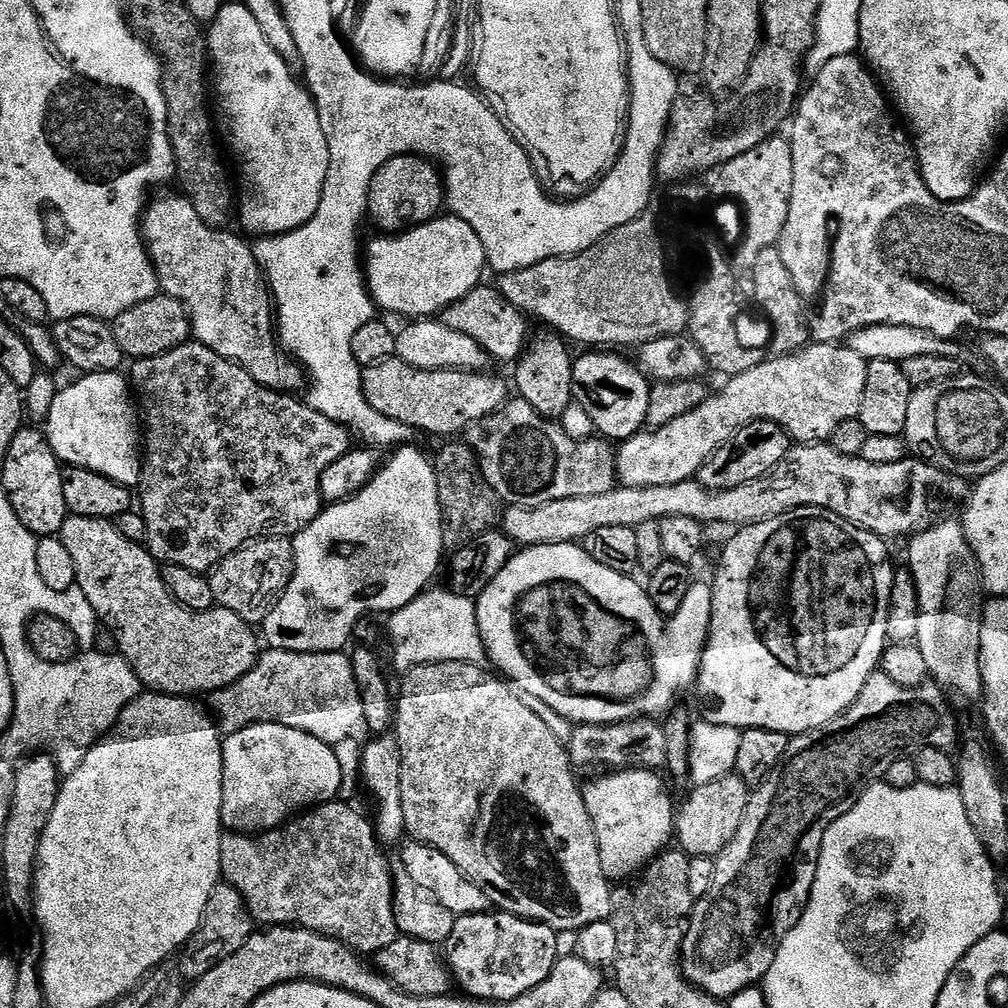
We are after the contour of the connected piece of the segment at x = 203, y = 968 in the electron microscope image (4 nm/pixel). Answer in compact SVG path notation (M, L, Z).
M220 883L210 894L210 902L206 902L206 910L202 910L202 922L198 930L188 943L180 949L178 961L180 960L180 972L188 979L188 982L195 982L202 978L202 974L210 974L218 962L230 958L230 954L235 954L242 947L242 942L250 938L254 931L254 921L242 894L234 890L234 886Z

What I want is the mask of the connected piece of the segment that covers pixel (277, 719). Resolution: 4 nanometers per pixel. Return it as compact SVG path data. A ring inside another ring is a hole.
M277 648L265 651L245 676L238 678L238 682L234 682L225 688L219 688L218 691L211 693L210 700L212 700L212 708L210 704L211 715L214 717L219 731L224 734L246 730L246 726L254 726L255 724L281 724L282 726L290 726L294 730L302 730L306 734L310 734L327 744L336 745L338 742L342 742L343 739L355 737L359 733L358 730L361 731L364 728L364 711L362 710L362 698L358 694L358 682L354 682L352 661L343 651L287 652L286 650L278 650Z

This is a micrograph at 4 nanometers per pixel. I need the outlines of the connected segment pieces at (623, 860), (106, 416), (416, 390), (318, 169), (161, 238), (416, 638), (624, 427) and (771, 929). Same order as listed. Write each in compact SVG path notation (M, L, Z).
M625 768L607 774L609 776L600 776L588 785L585 783L582 791L598 838L602 874L610 882L624 882L635 877L669 847L674 836L674 803L655 771Z
M119 371L89 372L62 389L48 408L46 435L61 465L85 468L132 490L142 475L142 428L129 381L120 375Z
M393 358L386 362L378 362L374 366L363 369L358 376L358 388L366 398L366 402L378 414L390 418L399 424L405 424L415 428L417 433L429 432L432 436L444 436L440 438L452 438L455 432L463 433L482 418L494 414L510 399L510 384L499 380L496 376L488 376L484 372L459 372L458 370L430 370L418 372L414 366L402 362L399 358Z
M242 2L223 5L209 25L206 39L214 108L220 111L218 128L240 167L238 220L240 216L249 237L282 237L310 222L322 202L330 146L326 146L316 104L307 87L271 49L254 14Z
M177 194L177 196L160 196L156 201L153 199L151 203L145 207L142 217L142 235L144 243L148 245L148 254L152 257L152 264L156 267L156 279L159 287L162 289L163 295L173 296L178 302L182 302L184 307L188 309L188 316L192 320L192 336L199 343L206 345L210 350L214 350L214 354L218 354L222 358L226 358L230 362L234 362L238 367L244 368L246 374L250 374L250 378L254 378L254 382L258 382L262 386L272 389L274 392L281 394L292 394L297 390L303 389L306 384L306 376L299 364L293 362L282 351L282 345L278 339L277 333L274 331L274 296L268 292L268 284L264 281L264 272L260 269L260 264L256 261L256 256L252 253L252 248L247 244L247 239L239 240L236 236L231 236L228 230L219 228L211 228L206 222L202 222L202 218L198 218L198 210L194 210L192 203L188 201L187 196Z
M435 588L401 603L401 608L388 620L386 636L392 639L392 664L397 673L438 662L466 662L481 666L489 663L476 621L476 600L471 595Z
M588 350L585 356L577 355L572 365L572 398L575 403L590 414L590 422L594 422L597 433L605 441L623 442L635 436L646 425L646 406L650 406L650 390L652 384L649 377L640 371L635 363L615 356L612 350Z
M877 670L872 673L871 678L866 682L866 686L862 686L858 698L842 716L826 722L826 726L822 726L818 730L810 730L789 739L786 754L782 754L776 769L762 781L759 788L749 795L746 814L742 818L742 826L738 826L738 834L734 834L734 838L730 838L730 842L720 852L720 855L715 857L716 869L714 870L713 884L704 897L693 903L692 915L686 921L684 941L680 943L680 970L694 987L701 988L706 994L717 998L731 998L737 996L742 990L757 987L763 981L765 974L774 962L777 946L782 942L784 935L800 921L804 908L808 904L814 886L814 878L818 874L818 858L820 857L820 847L826 830L835 820L842 818L842 814L846 814L855 806L857 793L865 786L879 781L886 774L886 770L890 770L890 765L893 762L911 757L921 748L955 749L961 739L960 724L956 721L951 706L953 707L944 689L935 682L925 682L919 688L903 688L898 686L898 682L890 682L890 678L886 678L884 672Z

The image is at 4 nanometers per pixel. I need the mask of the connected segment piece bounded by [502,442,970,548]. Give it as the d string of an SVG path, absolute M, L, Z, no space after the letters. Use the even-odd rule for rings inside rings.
M817 442L789 447L786 458L773 472L767 472L755 482L746 482L746 486L734 486L734 490L712 492L709 488L703 488L696 478L686 482L674 482L674 486L642 488L617 486L606 494L590 494L590 498L558 498L558 502L546 502L533 508L523 508L517 504L505 507L502 512L502 530L512 539L513 545L533 548L547 544L583 542L586 534L594 534L594 530L602 530L602 526L630 526L635 529L642 526L642 522L651 520L658 522L662 518L694 518L705 526L720 523L747 526L766 522L770 518L778 518L798 508L824 508L828 512L838 514L844 520L849 520L862 530L876 533L881 538L889 538L888 536L911 538L917 532L929 527L933 519L932 512L928 509L928 488L941 488L950 499L961 499L960 501L963 501L970 492L967 479L955 474L945 474L919 458L878 466L874 462L866 462L860 456L838 454L838 450L834 450L831 443Z

